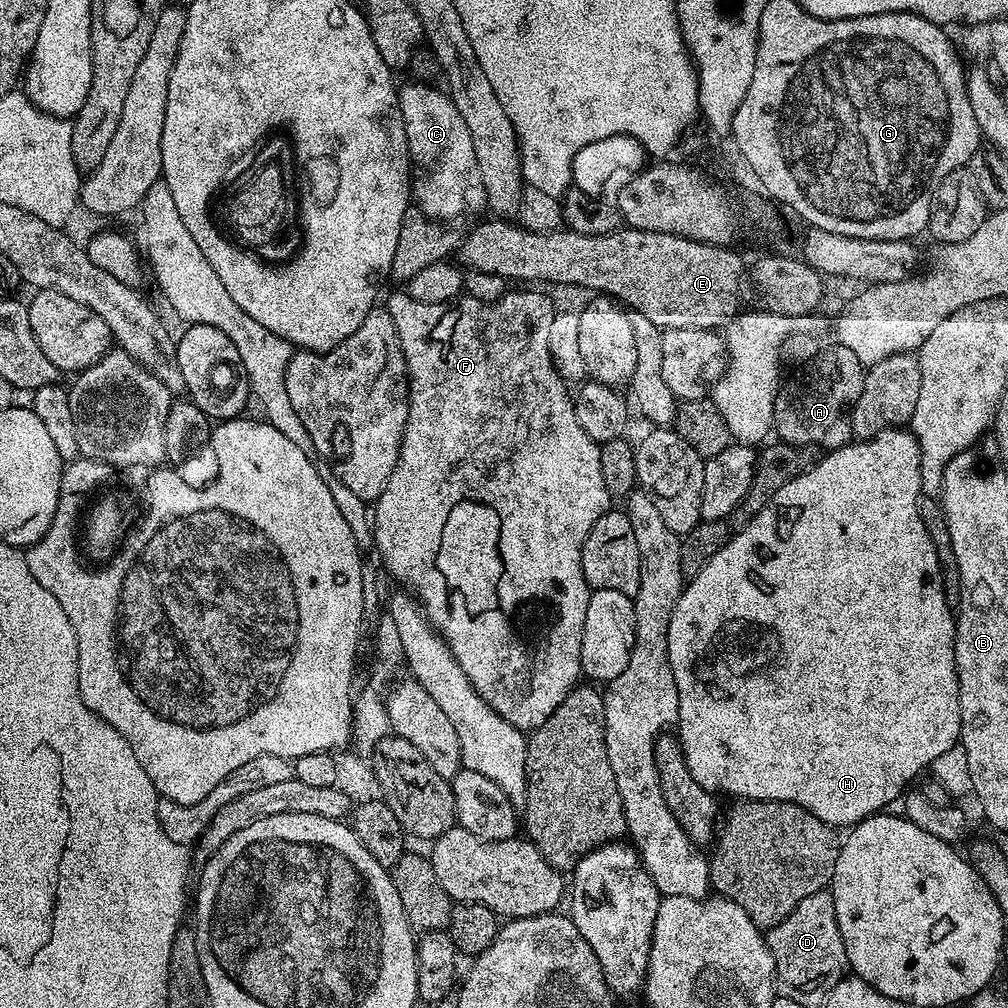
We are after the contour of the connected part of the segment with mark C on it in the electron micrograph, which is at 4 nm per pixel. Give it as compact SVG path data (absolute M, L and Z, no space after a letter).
M408 84L398 88L402 122L406 126L408 159L412 161L412 177L417 181L417 196L431 220L449 222L485 211L486 190L478 172L470 132L447 91L419 92Z

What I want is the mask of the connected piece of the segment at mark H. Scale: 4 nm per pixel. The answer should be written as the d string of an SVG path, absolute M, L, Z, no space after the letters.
M901 426L901 427L899 427L899 428L892 428L892 434L881 434L881 433L880 433L880 432L879 432L879 434L877 434L877 436L876 436L876 437L877 437L877 438L878 438L878 439L879 439L879 440L880 440L880 462L876 462L876 466L868 466L868 482L850 482L850 484L846 484L846 494L778 494L778 493L777 493L777 492L776 492L776 493L775 493L775 494L774 494L774 495L772 495L772 497L771 497L771 498L770 498L770 502L769 502L769 503L768 503L768 504L767 504L767 506L766 506L766 507L765 507L765 508L763 508L763 509L762 509L762 510L761 510L761 512L760 512L760 513L759 513L759 514L757 514L757 515L756 515L756 516L755 516L755 518L754 518L754 519L753 519L753 520L751 520L751 521L750 521L750 523L748 523L748 525L746 525L746 527L744 527L744 528L743 528L743 529L742 529L742 530L741 530L741 531L740 531L740 533L739 533L739 534L738 534L738 535L736 535L736 536L730 536L730 537L728 537L728 540L727 540L727 542L725 542L725 543L724 543L724 544L723 544L723 545L722 545L722 546L721 546L721 547L720 547L720 548L719 548L719 550L717 550L717 551L716 551L716 552L715 552L715 553L714 553L714 554L713 554L713 555L712 555L712 557L711 557L711 558L710 558L710 559L709 559L709 560L708 560L708 561L707 561L707 562L706 562L706 563L704 563L704 565L703 565L703 566L702 566L702 570L698 570L698 574L697 574L697 575L696 575L696 576L693 576L693 577L691 577L691 579L689 579L689 580L688 580L688 581L687 581L687 583L685 583L685 585L684 585L684 593L683 593L683 594L682 594L682 595L680 595L680 597L679 597L679 598L678 598L678 602L677 602L677 603L676 603L676 605L675 605L675 606L674 606L674 614L670 614L670 634L669 634L669 635L668 635L668 657L669 657L669 658L670 658L670 666L671 666L671 667L672 667L672 669L673 669L673 670L674 670L674 682L675 682L675 683L676 683L676 685L677 685L677 686L678 686L678 729L679 729L679 728L680 728L680 734L679 734L679 733L678 733L678 741L679 741L679 743L680 743L680 749L682 749L682 751L684 751L684 761L685 761L685 762L686 762L686 766L687 766L687 767L688 767L688 769L689 769L689 770L690 770L690 774L694 774L694 782L698 782L698 786L702 786L702 787L704 787L704 788L705 788L705 789L706 789L706 791L708 791L708 792L710 792L710 793L713 793L713 794L721 794L721 793L720 793L720 792L729 792L729 794L730 794L730 795L732 795L732 798L739 798L739 799L742 799L742 800L777 800L777 801L778 801L778 802L794 802L794 803L795 803L795 804L797 804L797 805L798 805L798 806L802 806L802 807L803 807L803 808L805 808L805 809L806 809L806 810L810 810L810 814L814 814L814 818L818 818L818 819L819 819L819 820L821 820L821 821L822 821L822 822L826 822L826 823L827 823L827 824L830 824L830 825L832 825L832 827L833 827L833 828L835 828L835 829L837 829L837 830L848 830L848 829L851 829L851 827L852 827L852 825L853 825L853 824L860 824L860 823L862 823L862 821L864 821L864 819L865 819L865 818L866 818L866 817L867 817L867 816L875 816L875 815L877 815L877 814L880 814L880 813L883 813L883 812L884 812L884 811L885 811L885 809L887 809L887 808L884 808L884 807L886 807L886 806L887 806L887 804L892 804L892 803L894 803L894 802L895 802L895 800L896 800L896 799L897 799L897 800L896 800L896 803L897 803L897 801L899 801L899 800L900 800L900 799L901 799L901 797L903 797L903 796L904 796L904 795L905 795L905 792L906 792L906 789L907 789L907 788L908 788L908 787L909 787L909 785L908 785L908 786L907 786L907 784L908 784L908 783L910 783L910 782L911 782L911 780L912 780L912 779L914 779L914 778L915 778L915 776L916 776L916 775L918 775L918 774L919 774L919 772L920 772L920 771L922 771L922 770L923 770L923 768L924 768L924 771L925 771L925 770L928 770L928 769L931 769L931 767L932 767L932 763L933 763L933 762L934 762L934 758L939 758L939 756L941 756L941 755L942 755L942 754L946 754L946 750L950 750L950 749L951 749L951 748L953 748L953 746L955 746L955 745L956 745L956 743L958 743L958 741L959 741L959 739L960 739L960 691L959 691L959 690L958 690L958 680L957 680L957 679L956 679L956 663L955 663L955 662L954 662L954 642L955 642L955 641L956 641L956 618L955 618L955 615L954 615L954 608L953 608L953 605L951 605L951 604L949 604L949 603L948 603L948 595L947 595L947 594L946 594L946 593L944 593L944 579L943 579L943 578L942 578L942 574L941 574L941 573L940 573L940 563L939 563L939 562L938 562L938 554L934 554L934 542L930 542L930 534L929 534L929 533L928 533L928 531L927 531L927 530L926 530L926 526L925 526L925 525L924 525L924 523L923 523L923 522L922 522L922 518L921 518L921 517L920 517L920 498L921 498L921 495L922 495L922 489L923 489L923 487L924 487L924 483L923 483L923 482L922 482L922 478L921 478L921 477L920 477L920 447L919 447L919 446L918 446L918 442L917 442L917 441L916 441L916 436L915 436L915 435L914 435L914 434L913 434L913 433L912 433L912 432L911 432L911 431L910 431L910 430L909 430L909 429L908 429L908 428L907 428L907 427L904 427L904 426Z

